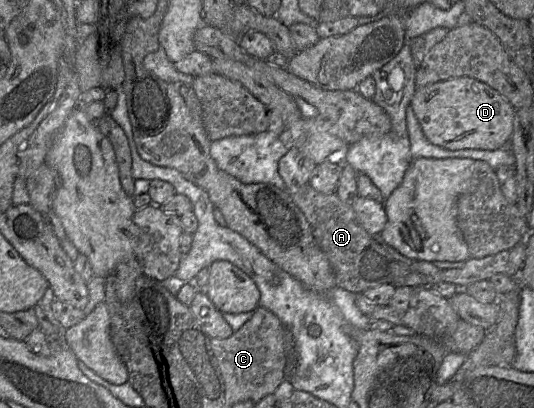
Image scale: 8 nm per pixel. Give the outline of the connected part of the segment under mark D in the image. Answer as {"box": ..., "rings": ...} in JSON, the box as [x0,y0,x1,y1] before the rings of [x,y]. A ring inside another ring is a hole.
{"box":[410,77,516,150],"rings":[[[470,77],[417,87],[410,105],[428,141],[447,150],[498,150],[509,145],[516,109],[498,91]]]}

